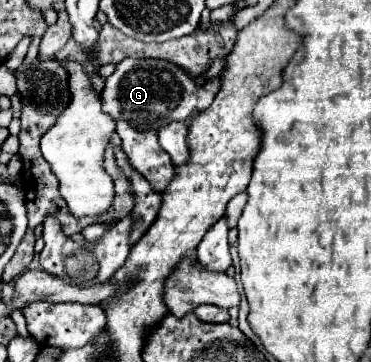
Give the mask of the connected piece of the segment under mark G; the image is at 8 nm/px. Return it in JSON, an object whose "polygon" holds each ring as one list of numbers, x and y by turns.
{"polygon":[[127,58,123,62,117,64,117,70,105,80,105,88,101,92,101,100,103,100,103,112,109,112,109,116,115,120,117,124,117,134,121,138,121,148,125,150,129,164,145,176,145,180,157,190,163,192,171,180,173,174,173,162,171,156,167,156,167,152,159,146,157,142,157,130,163,124,169,124,171,120,187,120,191,114,207,110,209,104,213,102,215,94,219,90,219,78,205,82,205,86,197,88,195,80,179,66,171,64,171,62,163,62,163,60,141,60,141,58]]}

